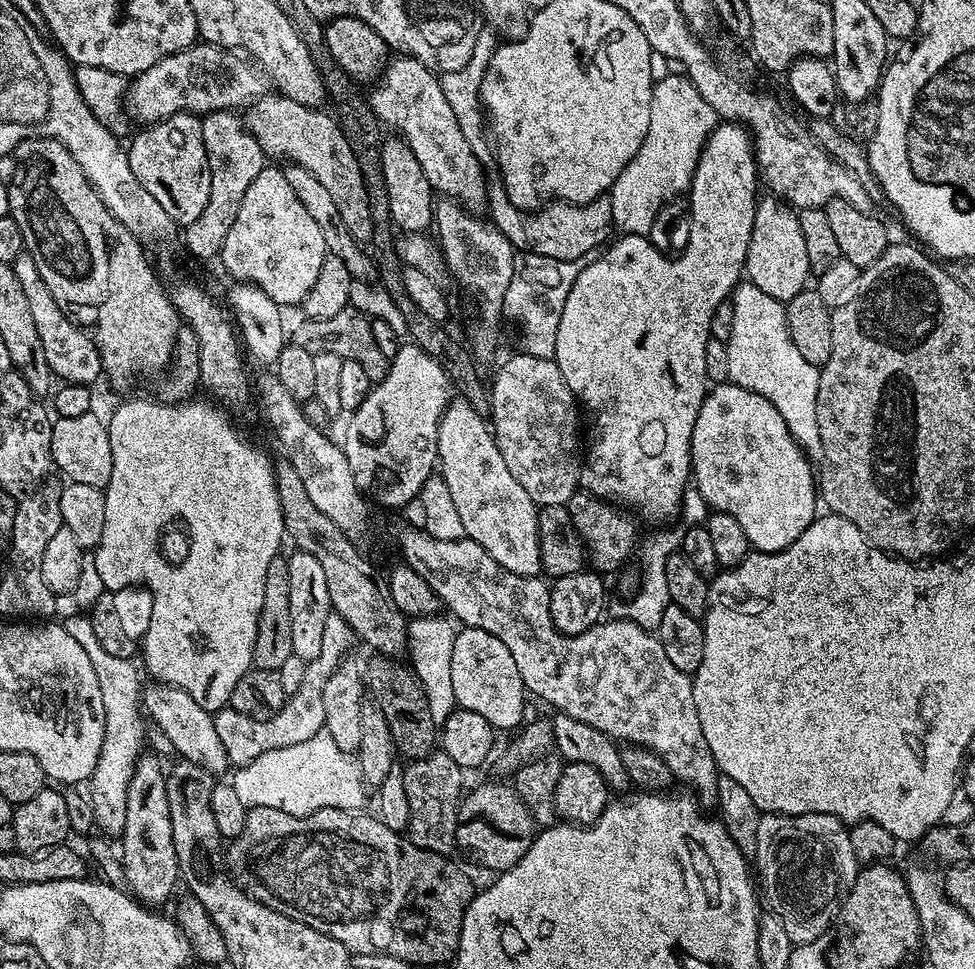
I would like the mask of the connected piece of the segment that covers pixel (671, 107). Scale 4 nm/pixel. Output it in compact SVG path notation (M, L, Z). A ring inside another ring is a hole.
M687 75L664 76L652 90L652 113L646 138L634 158L618 174L606 196L610 220L630 236L648 236L655 216L665 204L683 197L691 189L692 179L704 153L704 143L715 130L715 110L698 94Z

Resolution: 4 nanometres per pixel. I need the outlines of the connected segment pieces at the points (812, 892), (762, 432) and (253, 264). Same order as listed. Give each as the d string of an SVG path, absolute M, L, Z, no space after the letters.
M770 812L760 817L757 850L754 857L754 868L758 873L758 888L762 893L763 903L765 905L768 903L770 912L781 920L787 931L787 937L794 946L814 942L814 938L818 938L830 928L840 912L844 897L854 886L858 861L856 851L851 846L849 829L845 821L821 812L797 816L783 816L777 812Z
M731 382L717 383L713 385L705 395L703 404L699 408L698 418L695 419L694 430L691 434L691 458L692 458L692 478L694 486L702 494L705 501L713 511L728 513L732 518L737 519L738 524L745 531L749 545L759 552L780 552L784 548L796 543L797 538L805 532L812 524L818 514L818 482L814 466L812 468L811 459L807 453L797 443L786 426L785 419L773 403L764 395L746 390Z
M265 166L262 174L250 182L218 260L224 263L233 281L253 284L278 305L300 306L318 279L328 247L322 242L322 233L314 218L310 218L290 182L286 182L283 171L272 167L276 166Z

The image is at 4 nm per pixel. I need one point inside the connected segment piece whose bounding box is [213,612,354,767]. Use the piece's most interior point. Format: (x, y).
(302, 716)

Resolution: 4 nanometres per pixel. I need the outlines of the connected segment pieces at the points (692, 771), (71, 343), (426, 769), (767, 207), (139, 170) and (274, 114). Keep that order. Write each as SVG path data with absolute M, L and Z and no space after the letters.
M416 530L416 540L408 540L408 556L403 559L403 563L413 568L432 587L439 603L443 607L445 604L461 625L486 630L502 640L518 666L525 689L531 695L533 692L538 699L553 704L557 713L578 718L578 722L590 722L594 730L602 730L602 734L617 742L648 748L660 756L677 781L681 780L693 788L691 791L698 797L701 805L712 806L717 803L718 769L714 754L710 754L710 746L706 746L702 722L698 722L692 676L678 670L678 666L674 666L674 662L666 658L666 650L662 650L659 635L627 618L604 618L582 634L564 636L554 627L550 618L550 584L547 579L539 575L523 576L512 573L499 565L482 545L469 538L439 540L431 536L424 540L427 534L424 530Z
M22 254L11 266L14 274L18 274L18 283L22 285L22 291L26 293L34 318L34 327L38 330L42 351L46 353L46 362L50 366L53 377L66 384L95 385L95 380L101 379L102 369L100 355L91 335L79 324L75 324L58 306L46 282L42 282L42 274L38 274L38 266L32 256Z
M436 750L425 757L411 761L404 768L405 788L409 808L409 839L429 852L451 855L456 848L457 810L464 785L464 770L452 758Z
M767 197L757 201L744 272L749 283L786 304L805 291L812 273L797 211L779 197Z
M177 112L169 120L140 130L144 132L136 132L131 137L132 145L129 143L126 148L134 178L138 178L138 182L150 190L150 195L178 226L194 222L210 198L210 166L206 158L206 146L202 146L200 122L199 115Z
M265 94L256 97L243 109L244 124L254 134L258 146L262 146L265 157L272 156L276 162L301 164L330 190L346 230L355 240L368 242L371 238L370 203L367 201L366 185L362 182L362 173L358 161L350 150L346 135L337 124L335 115L324 113L324 110L307 108L302 102L294 102L289 96Z

